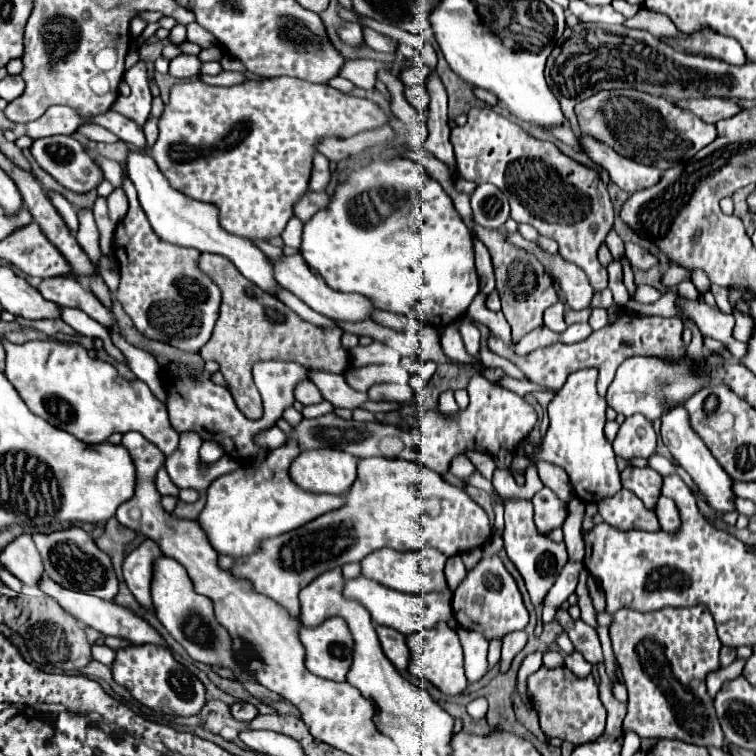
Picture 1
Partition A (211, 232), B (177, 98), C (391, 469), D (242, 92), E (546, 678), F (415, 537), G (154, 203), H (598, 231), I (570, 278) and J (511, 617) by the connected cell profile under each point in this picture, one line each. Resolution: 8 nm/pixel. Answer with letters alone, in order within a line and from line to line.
A G
B D
C F
E
H
I
J

